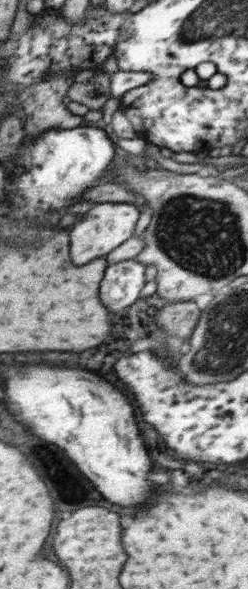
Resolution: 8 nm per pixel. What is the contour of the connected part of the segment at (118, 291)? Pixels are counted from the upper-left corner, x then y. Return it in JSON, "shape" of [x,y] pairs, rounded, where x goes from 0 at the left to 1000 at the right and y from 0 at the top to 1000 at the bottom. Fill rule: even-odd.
{"shape":[[[548,440],[435,450],[399,489],[407,513],[440,530],[500,526],[560,506],[585,482],[585,452]]]}

